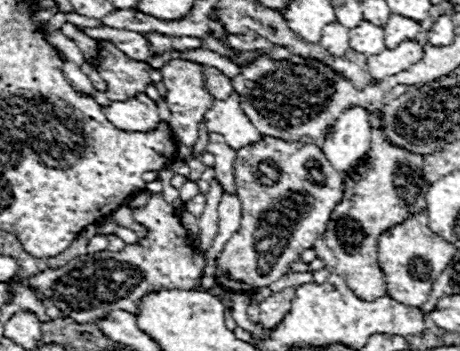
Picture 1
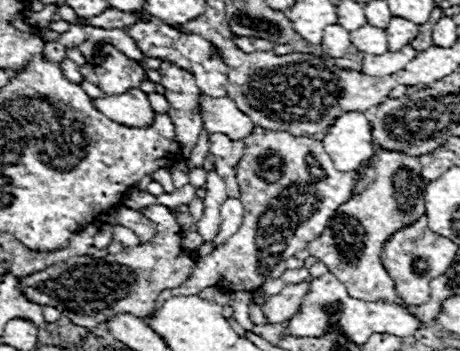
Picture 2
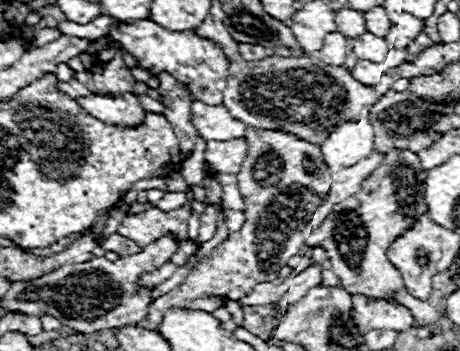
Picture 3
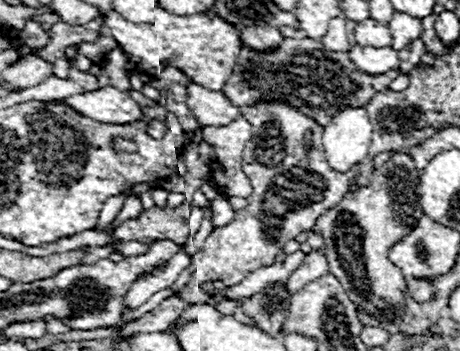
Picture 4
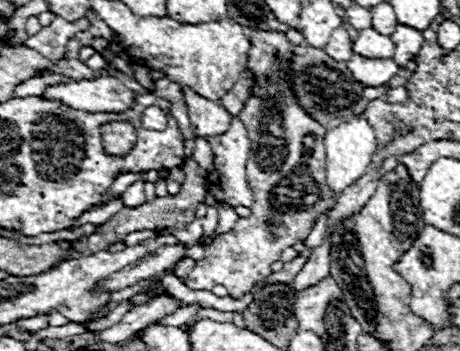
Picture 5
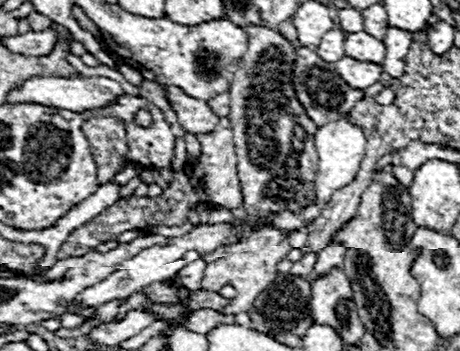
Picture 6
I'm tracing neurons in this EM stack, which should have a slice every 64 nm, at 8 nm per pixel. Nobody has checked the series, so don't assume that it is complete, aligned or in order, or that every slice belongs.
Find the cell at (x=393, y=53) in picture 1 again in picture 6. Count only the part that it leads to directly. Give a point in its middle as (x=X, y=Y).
(x=360, y=75)

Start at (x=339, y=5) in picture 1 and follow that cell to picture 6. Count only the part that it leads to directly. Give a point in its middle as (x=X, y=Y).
(x=350, y=20)

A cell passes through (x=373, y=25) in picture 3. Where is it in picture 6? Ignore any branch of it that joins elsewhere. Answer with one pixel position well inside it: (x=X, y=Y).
(x=375, y=19)

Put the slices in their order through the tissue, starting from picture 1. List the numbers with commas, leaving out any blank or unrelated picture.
1, 2, 3, 4, 5, 6

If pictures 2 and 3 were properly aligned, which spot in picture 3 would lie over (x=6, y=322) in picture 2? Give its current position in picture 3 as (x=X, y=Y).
(x=4, y=329)

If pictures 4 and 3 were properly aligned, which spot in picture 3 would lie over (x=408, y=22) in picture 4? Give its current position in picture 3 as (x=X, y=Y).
(x=411, y=24)

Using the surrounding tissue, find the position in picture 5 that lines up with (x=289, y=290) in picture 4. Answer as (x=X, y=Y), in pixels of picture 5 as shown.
(x=290, y=299)

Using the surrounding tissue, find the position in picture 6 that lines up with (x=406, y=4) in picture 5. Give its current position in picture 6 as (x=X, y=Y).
(x=396, y=4)

